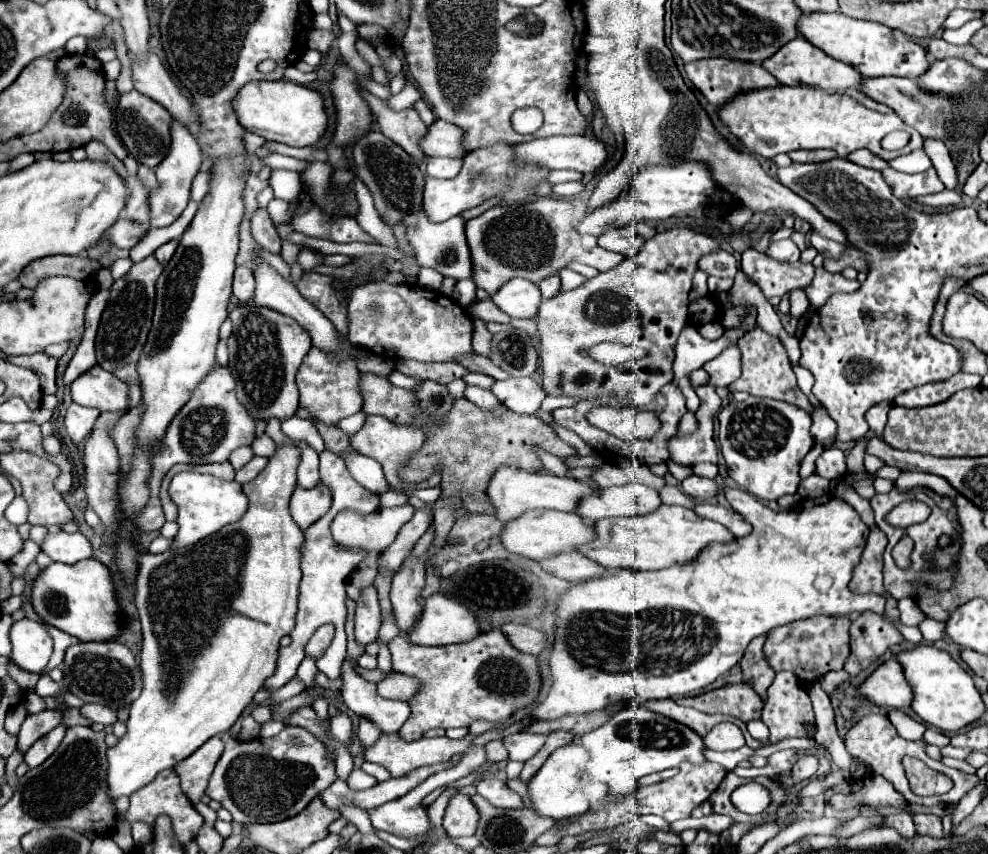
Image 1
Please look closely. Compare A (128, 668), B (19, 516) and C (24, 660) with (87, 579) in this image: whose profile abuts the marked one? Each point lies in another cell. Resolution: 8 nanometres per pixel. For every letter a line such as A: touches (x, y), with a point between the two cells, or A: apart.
A: touches (96, 641)
B: apart
C: touches (42, 622)

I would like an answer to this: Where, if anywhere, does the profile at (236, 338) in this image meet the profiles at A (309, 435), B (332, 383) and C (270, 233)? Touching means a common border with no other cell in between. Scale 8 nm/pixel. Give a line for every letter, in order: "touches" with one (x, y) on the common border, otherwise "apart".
A: touches (288, 418)
B: touches (296, 374)
C: apart

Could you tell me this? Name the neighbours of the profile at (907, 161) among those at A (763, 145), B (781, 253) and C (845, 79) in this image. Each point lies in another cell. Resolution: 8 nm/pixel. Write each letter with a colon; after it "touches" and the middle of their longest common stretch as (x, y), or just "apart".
A: touches (904, 154)
B: apart
C: apart

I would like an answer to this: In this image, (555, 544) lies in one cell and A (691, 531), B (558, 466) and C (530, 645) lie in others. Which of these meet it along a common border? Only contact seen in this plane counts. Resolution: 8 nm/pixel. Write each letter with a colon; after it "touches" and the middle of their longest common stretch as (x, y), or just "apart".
A: touches (589, 541)
B: apart
C: apart

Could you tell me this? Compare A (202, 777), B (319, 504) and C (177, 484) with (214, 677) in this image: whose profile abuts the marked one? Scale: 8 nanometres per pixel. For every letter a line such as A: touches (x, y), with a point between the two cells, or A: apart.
A: touches (195, 750)
B: touches (290, 510)
C: touches (222, 526)

